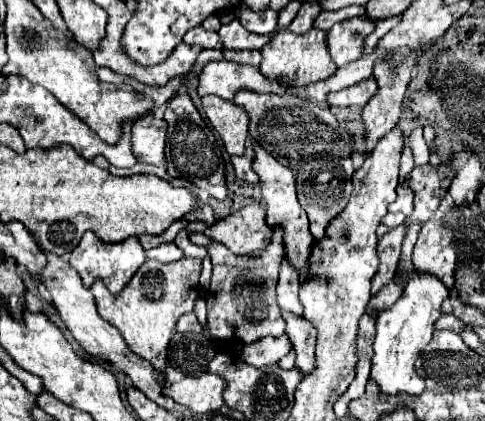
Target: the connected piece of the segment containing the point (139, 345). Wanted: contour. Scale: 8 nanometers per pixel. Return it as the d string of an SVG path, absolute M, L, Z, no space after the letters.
M182 257L172 263L148 259L140 265L130 283L118 295L112 295L100 279L92 283L90 291L96 299L100 317L112 323L122 333L124 341L136 355L150 361L156 371L164 371L166 349L176 329L176 323L184 313L194 309L194 303L198 299L200 269L202 261L194 257Z

